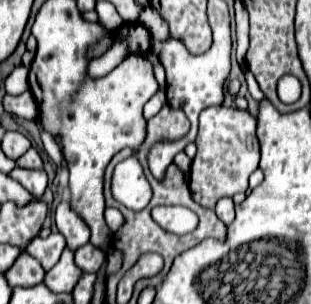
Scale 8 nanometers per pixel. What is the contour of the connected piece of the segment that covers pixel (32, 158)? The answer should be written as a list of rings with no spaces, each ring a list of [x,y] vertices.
[[[32,147],[28,149],[18,161],[16,161],[18,167],[26,167],[26,169],[42,169],[42,157],[38,155],[38,151]]]

